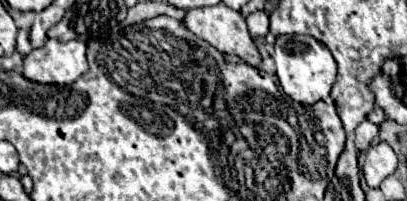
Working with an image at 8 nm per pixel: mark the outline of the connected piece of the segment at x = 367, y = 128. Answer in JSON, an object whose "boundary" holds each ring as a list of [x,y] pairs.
{"boundary":[[[364,120],[364,122],[356,128],[356,140],[354,140],[354,142],[356,142],[358,150],[366,150],[376,134],[378,134],[378,126],[372,124],[372,122],[368,122],[368,120]]]}

